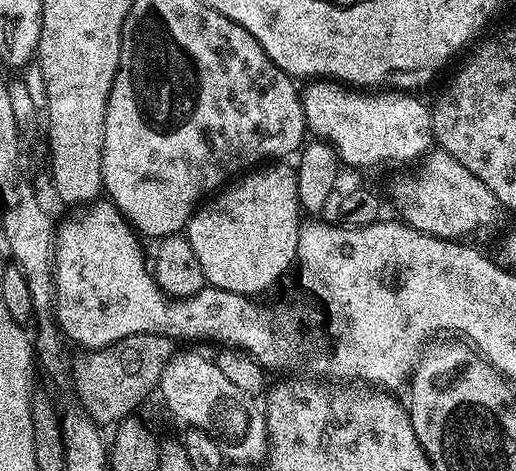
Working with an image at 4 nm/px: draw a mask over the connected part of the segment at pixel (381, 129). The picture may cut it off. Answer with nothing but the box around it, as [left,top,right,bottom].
[301,81,434,168]

